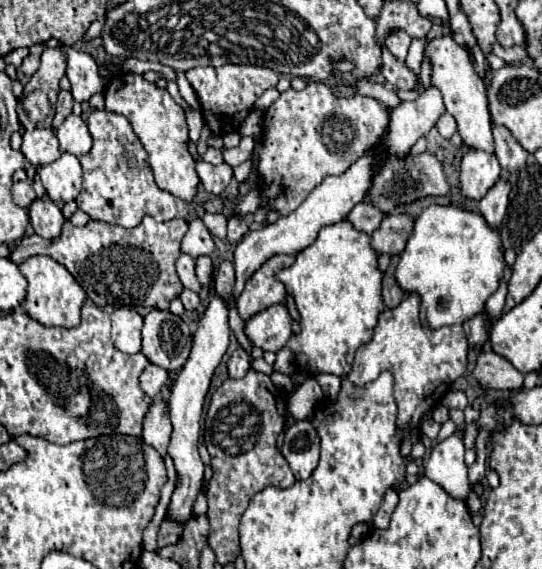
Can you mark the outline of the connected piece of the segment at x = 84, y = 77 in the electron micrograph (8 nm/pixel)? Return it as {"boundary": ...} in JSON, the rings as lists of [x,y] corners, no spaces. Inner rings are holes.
{"boundary":[[[59,43],[65,59],[67,59],[67,77],[71,81],[71,95],[75,101],[83,103],[95,93],[105,91],[105,81],[101,79],[97,71],[97,63],[89,53],[77,51],[73,47],[67,47]]]}

